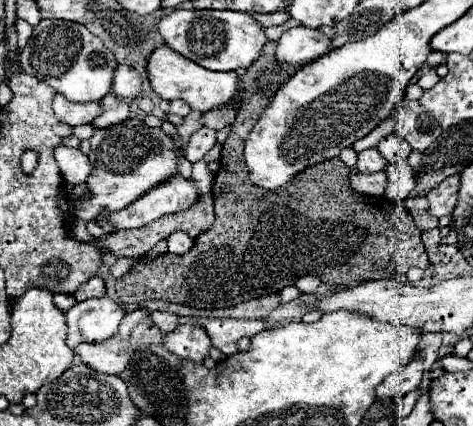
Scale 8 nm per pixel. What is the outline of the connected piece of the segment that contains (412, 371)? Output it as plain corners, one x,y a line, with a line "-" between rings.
416,356
414,362
410,362
410,366
406,366
406,370
398,370
398,374
390,374
386,378
386,382
382,382
376,390
378,398
402,398
408,392
412,392
420,380
422,380
422,358

